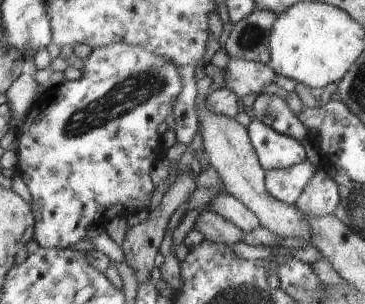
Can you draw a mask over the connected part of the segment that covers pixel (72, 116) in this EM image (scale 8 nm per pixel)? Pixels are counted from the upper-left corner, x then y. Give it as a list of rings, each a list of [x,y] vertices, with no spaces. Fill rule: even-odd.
[[[125,43],[99,46],[99,48],[92,48],[91,54],[82,62],[83,76],[79,80],[66,81],[64,84],[51,87],[39,96],[39,100],[35,101],[29,108],[29,112],[24,117],[23,124],[19,126],[16,135],[16,155],[18,158],[16,170],[31,193],[32,213],[35,219],[33,239],[41,248],[64,249],[73,246],[73,243],[79,242],[79,240],[83,240],[86,235],[91,235],[95,228],[104,226],[108,220],[115,218],[115,216],[126,216],[132,220],[135,214],[141,210],[150,212],[151,196],[155,192],[155,185],[150,172],[163,154],[157,126],[171,114],[173,106],[175,106],[175,102],[183,90],[183,82],[181,82],[181,76],[179,76],[179,70],[175,68],[175,64],[171,64],[171,60],[165,60],[161,56],[151,54],[139,46],[131,46]]]

